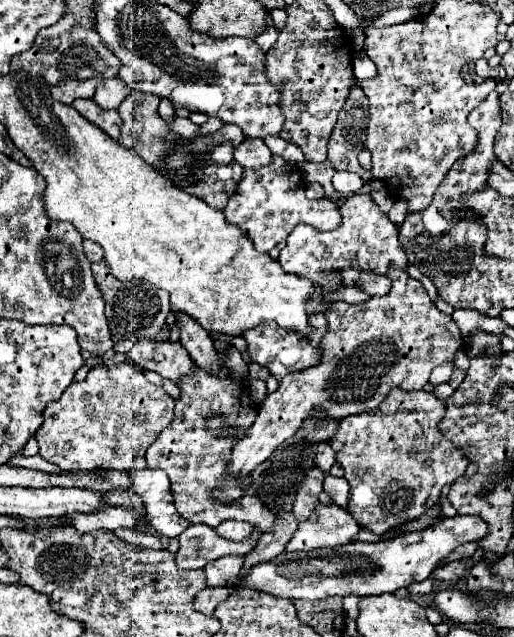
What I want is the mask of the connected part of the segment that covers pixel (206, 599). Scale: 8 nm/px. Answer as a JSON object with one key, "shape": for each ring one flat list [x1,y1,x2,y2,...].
{"shape":[[207,587,201,593,197,593,197,597,195,597,195,611,203,613,203,615,213,615,217,605,221,601,225,601,229,595,231,593,229,593,227,587]]}

